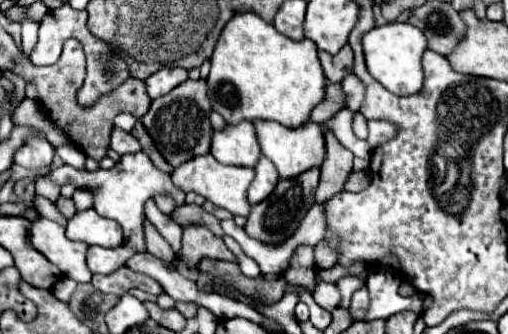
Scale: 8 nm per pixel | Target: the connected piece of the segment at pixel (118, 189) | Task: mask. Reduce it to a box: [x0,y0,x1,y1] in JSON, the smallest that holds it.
[47,151,179,253]

